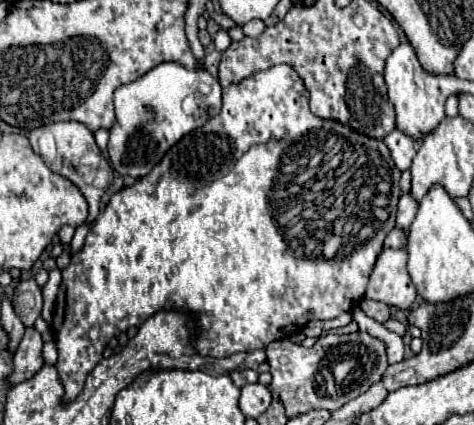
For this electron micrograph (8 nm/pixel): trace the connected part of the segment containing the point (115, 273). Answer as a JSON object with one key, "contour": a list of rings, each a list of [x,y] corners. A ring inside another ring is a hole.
{"contour":[[[282,63],[268,71],[260,71],[234,83],[222,91],[222,109],[218,115],[210,117],[200,129],[182,137],[162,161],[150,171],[150,175],[138,179],[134,185],[120,189],[110,197],[104,213],[98,215],[98,223],[92,223],[90,233],[86,235],[82,251],[70,257],[70,265],[62,271],[62,283],[58,289],[56,305],[54,305],[54,341],[58,347],[58,377],[64,385],[62,401],[70,403],[78,397],[84,387],[86,375],[100,363],[104,347],[112,337],[118,337],[128,327],[142,325],[156,311],[182,311],[190,315],[188,331],[192,335],[192,345],[198,355],[210,357],[230,357],[240,351],[266,349],[276,339],[288,339],[296,335],[308,321],[318,319],[336,319],[344,311],[358,307],[364,297],[368,277],[376,263],[378,253],[382,251],[384,237],[394,229],[396,221],[396,205],[400,199],[400,171],[394,167],[388,147],[380,139],[372,139],[356,133],[348,125],[338,121],[326,121],[316,117],[308,109],[308,91],[302,83],[302,77],[294,71],[294,67]],[[328,243],[336,243],[336,253],[326,255],[324,247]]]}

